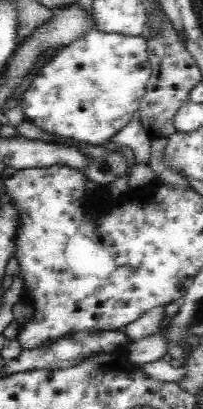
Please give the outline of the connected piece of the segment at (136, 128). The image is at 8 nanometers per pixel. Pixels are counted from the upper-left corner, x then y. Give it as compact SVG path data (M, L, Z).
M138 110L134 118L113 137L112 141L130 147L133 150L135 164L150 163L151 139L143 129L141 117L137 112Z

